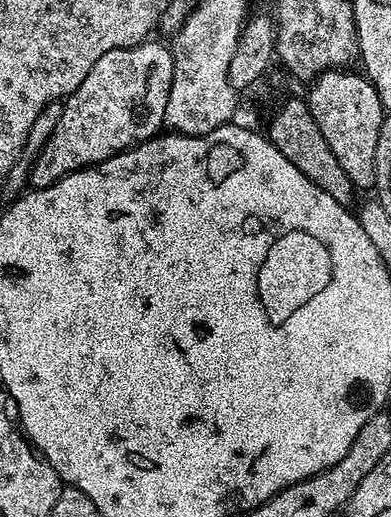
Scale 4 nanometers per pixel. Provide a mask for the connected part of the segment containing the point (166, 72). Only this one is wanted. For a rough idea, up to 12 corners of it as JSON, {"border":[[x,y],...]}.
{"border":[[112,48],[65,96],[31,188],[163,130],[174,62]]}

